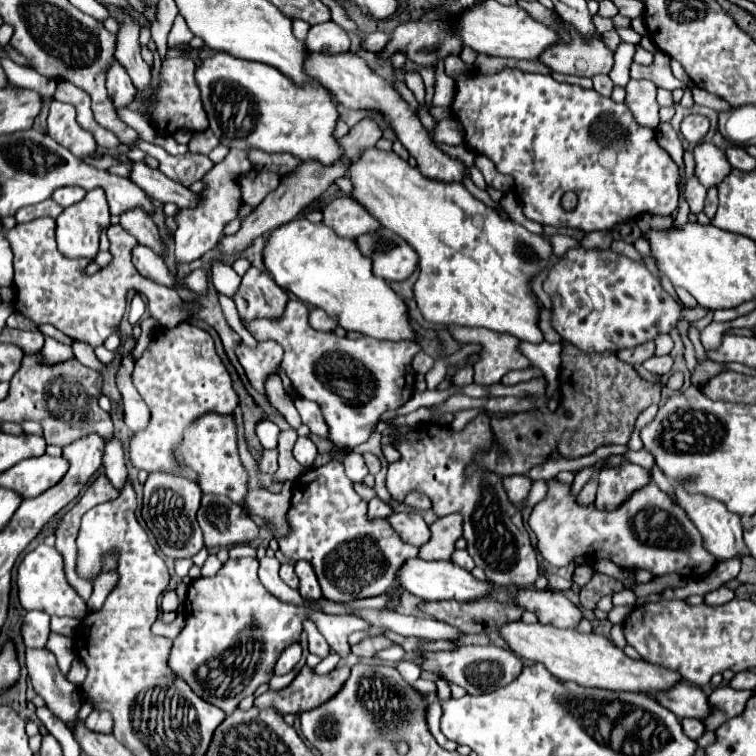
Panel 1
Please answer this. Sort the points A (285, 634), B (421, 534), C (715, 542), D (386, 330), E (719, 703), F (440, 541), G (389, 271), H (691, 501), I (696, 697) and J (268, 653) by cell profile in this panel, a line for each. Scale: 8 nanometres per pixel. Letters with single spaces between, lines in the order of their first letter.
A J
B
C H
D
E
F
G
I

